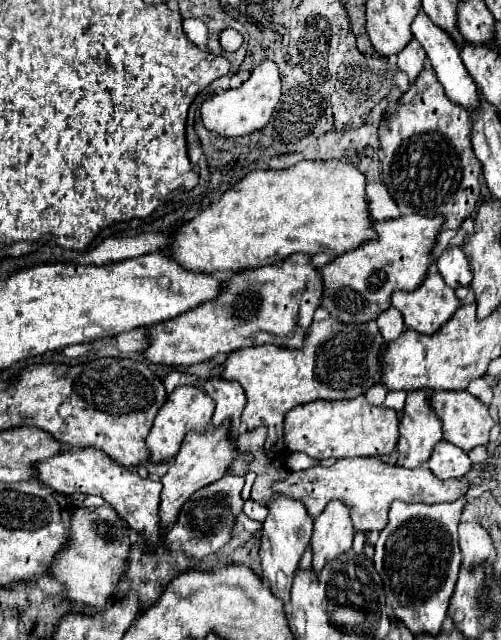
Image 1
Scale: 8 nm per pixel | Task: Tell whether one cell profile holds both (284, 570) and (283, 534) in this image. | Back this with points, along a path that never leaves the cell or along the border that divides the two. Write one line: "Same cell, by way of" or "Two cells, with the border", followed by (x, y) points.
Same cell, by way of (287, 552)

